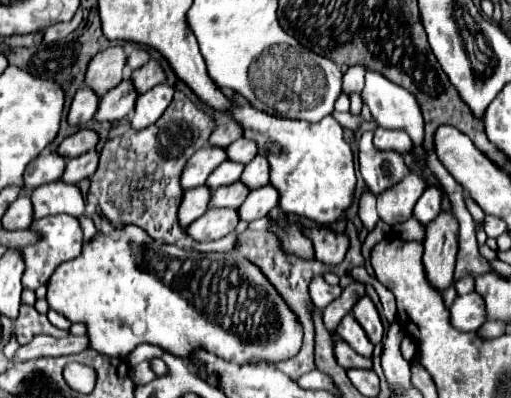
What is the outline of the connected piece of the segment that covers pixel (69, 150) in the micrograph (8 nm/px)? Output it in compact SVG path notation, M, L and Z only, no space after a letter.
M81 129L77 133L73 133L71 137L63 139L63 143L59 145L59 153L63 153L65 157L77 157L87 153L89 149L95 149L99 141L99 133L91 131L91 129Z

